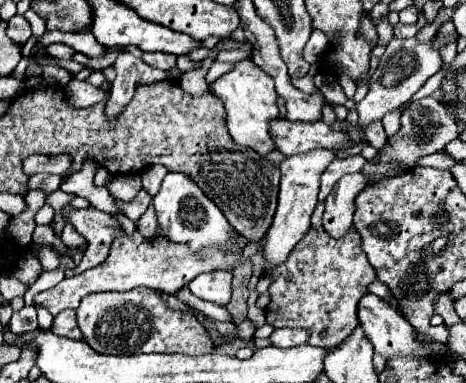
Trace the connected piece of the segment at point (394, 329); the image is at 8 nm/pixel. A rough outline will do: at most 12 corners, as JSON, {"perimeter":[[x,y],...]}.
{"perimeter":[[363,294],[361,328],[377,354],[433,356],[445,344],[415,340],[389,302]]}

